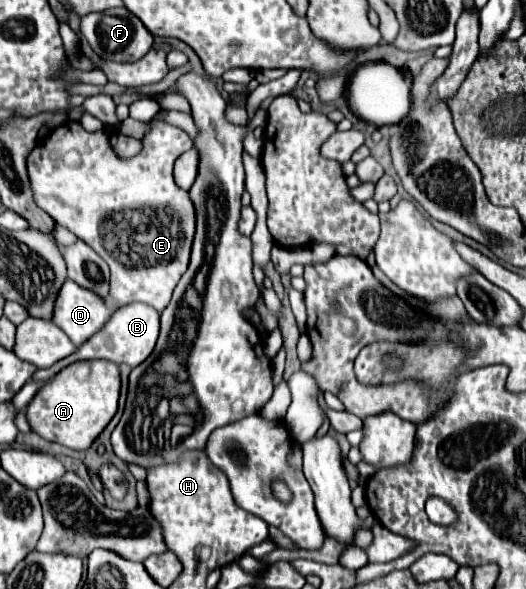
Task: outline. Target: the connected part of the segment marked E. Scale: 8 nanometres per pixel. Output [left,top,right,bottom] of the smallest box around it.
[28,117,196,311]

